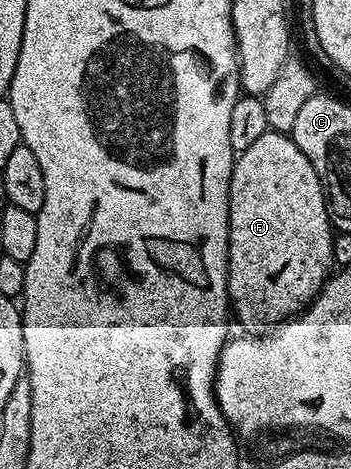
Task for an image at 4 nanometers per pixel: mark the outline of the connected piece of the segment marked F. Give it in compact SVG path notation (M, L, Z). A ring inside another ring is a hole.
M272 131L259 135L259 140L251 143L251 147L247 147L247 151L240 153L234 160L233 174L229 180L229 291L227 296L236 320L238 317L245 325L253 325L256 321L276 323L304 313L325 286L325 282L330 280L331 270L335 265L333 260L334 236L335 230L333 224L329 222L329 212L325 206L325 192L321 186L321 180L315 167L311 167L307 155L299 151L292 136Z

